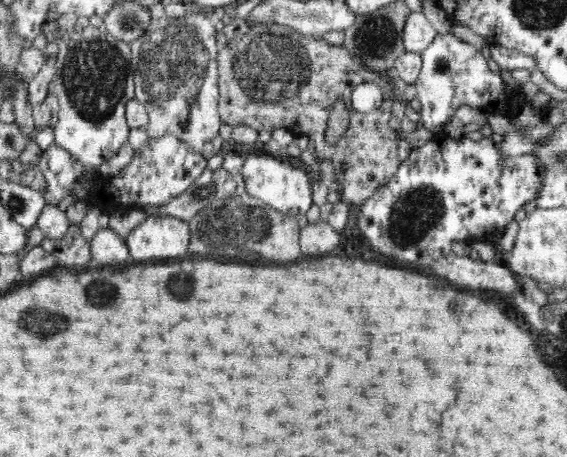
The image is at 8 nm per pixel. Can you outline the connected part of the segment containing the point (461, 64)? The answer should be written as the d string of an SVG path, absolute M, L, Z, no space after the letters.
M452 32L444 36L437 34L434 41L421 52L421 56L424 62L422 72L413 87L422 105L420 113L424 128L431 135L444 133L444 124L448 122L448 118L455 116L456 110L462 105L480 107L487 112L500 113L513 119L527 104L532 111L538 113L541 124L546 121L545 108L535 108L532 102L525 102L520 95L506 92L501 74L492 72L480 51L456 38Z

